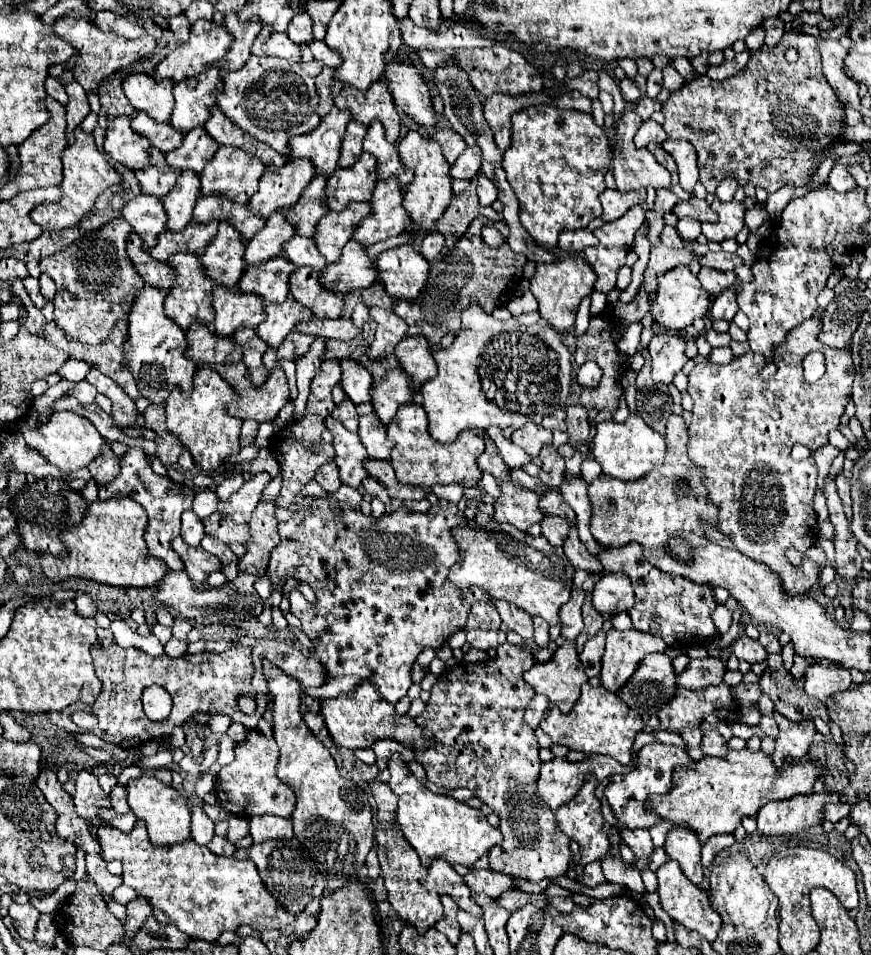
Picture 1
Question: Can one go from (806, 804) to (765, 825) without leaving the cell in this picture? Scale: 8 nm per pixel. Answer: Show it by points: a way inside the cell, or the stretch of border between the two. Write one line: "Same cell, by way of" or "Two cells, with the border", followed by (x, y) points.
Same cell, by way of (775, 826)

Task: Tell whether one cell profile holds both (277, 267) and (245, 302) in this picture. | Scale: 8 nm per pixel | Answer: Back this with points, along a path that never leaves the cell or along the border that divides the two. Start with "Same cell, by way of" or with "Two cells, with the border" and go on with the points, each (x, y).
Two cells, with the border (237, 287), (241, 291), (253, 292), (254, 294), (261, 295), (262, 300), (264, 300), (264, 302)

